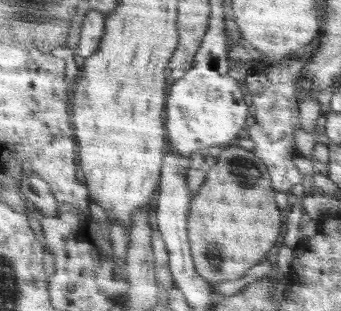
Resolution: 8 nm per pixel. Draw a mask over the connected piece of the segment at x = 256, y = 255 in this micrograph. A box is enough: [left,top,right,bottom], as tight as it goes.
[191,144,283,284]

